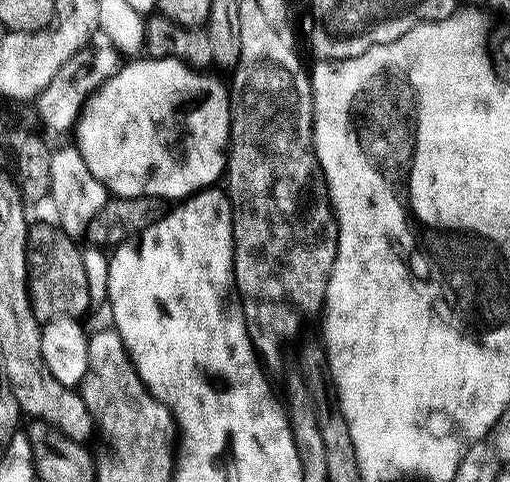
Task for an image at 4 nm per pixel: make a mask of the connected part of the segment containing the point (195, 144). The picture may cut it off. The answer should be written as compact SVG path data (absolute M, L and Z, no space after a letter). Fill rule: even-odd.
M135 57L124 64L114 78L108 80L104 86L90 96L84 104L78 123L73 128L74 146L78 147L81 157L85 157L85 165L89 165L89 173L97 177L107 186L112 196L124 199L125 197L157 197L164 201L182 201L195 194L210 188L220 182L227 166L227 153L231 142L231 93L226 82L223 83L215 75L207 75L206 70L187 66L179 59L152 59L150 57Z

